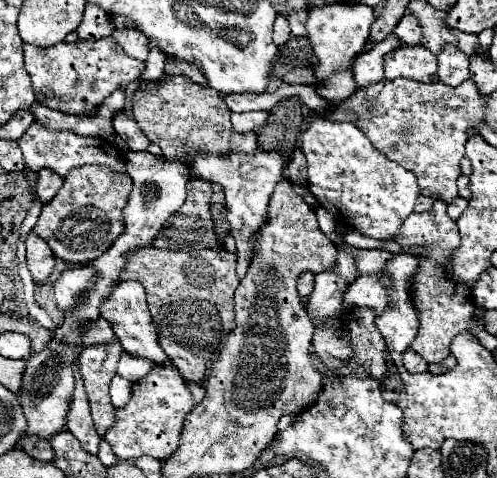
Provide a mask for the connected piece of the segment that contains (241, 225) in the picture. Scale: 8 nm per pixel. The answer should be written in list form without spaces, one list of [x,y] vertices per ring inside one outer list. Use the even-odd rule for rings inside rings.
[[[205,151],[195,155],[191,173],[203,181],[217,183],[225,189],[225,217],[231,227],[231,235],[237,241],[237,277],[243,279],[247,267],[255,255],[255,235],[269,221],[269,199],[279,181],[285,179],[283,169],[287,159],[277,151],[255,151],[251,155],[241,151],[229,151],[227,155],[207,155]]]

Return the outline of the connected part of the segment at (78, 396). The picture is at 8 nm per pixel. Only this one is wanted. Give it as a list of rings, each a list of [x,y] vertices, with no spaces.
[[[75,359],[75,395],[73,395],[73,403],[71,403],[71,415],[67,415],[67,429],[81,441],[81,447],[87,453],[97,455],[101,437],[97,435],[91,413],[89,413],[89,403],[87,403],[83,379],[79,373],[79,359]]]

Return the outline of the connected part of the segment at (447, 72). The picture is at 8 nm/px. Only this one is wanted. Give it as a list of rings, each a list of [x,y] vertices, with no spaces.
[[[453,45],[443,47],[443,51],[437,55],[437,65],[441,81],[451,87],[457,87],[469,79],[469,59]]]

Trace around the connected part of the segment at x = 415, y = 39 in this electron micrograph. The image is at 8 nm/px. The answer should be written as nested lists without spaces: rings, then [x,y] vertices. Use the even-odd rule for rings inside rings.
[[[403,15],[393,33],[397,37],[401,37],[407,45],[419,45],[421,43],[421,27],[413,15]]]

